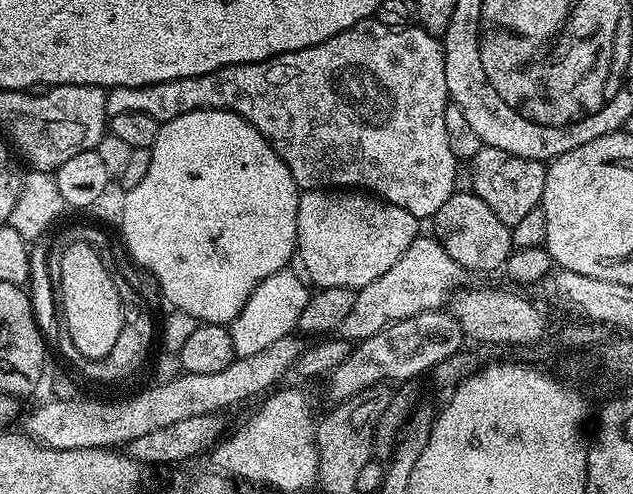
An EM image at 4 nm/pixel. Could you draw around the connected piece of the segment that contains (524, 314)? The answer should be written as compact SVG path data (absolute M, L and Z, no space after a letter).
M470 288L457 291L450 302L450 311L458 318L467 339L493 346L535 344L545 339L546 318L528 299L504 288Z

